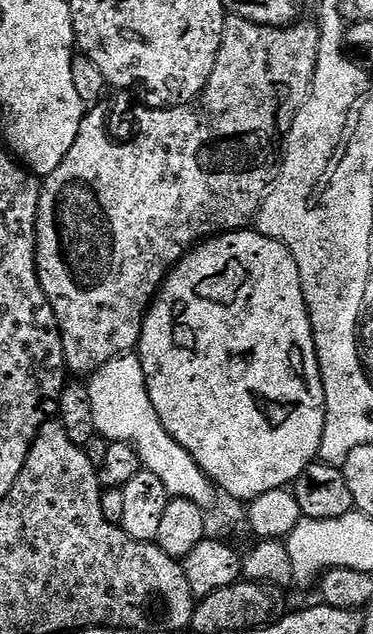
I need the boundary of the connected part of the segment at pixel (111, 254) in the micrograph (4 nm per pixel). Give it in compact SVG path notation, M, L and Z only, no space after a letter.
M227 16L223 21L223 37L221 38L221 46L217 54L217 62L213 66L213 74L209 78L209 82L205 86L205 90L200 94L197 100L191 101L190 104L181 104L178 108L149 108L146 106L138 106L139 108L131 108L128 112L123 112L119 116L119 104L110 98L104 98L94 105L84 115L81 122L81 130L77 130L77 142L73 142L73 147L69 149L69 154L65 154L65 162L61 162L61 166L57 166L57 170L53 170L53 174L45 177L41 184L39 194L39 213L37 214L37 222L35 223L35 266L39 269L39 281L43 287L45 298L49 302L49 306L53 306L53 314L59 323L59 333L61 334L61 342L63 343L63 357L67 363L68 373L77 375L79 378L90 377L92 372L97 371L101 366L105 366L111 360L115 360L118 356L131 354L139 347L139 339L143 333L143 319L147 316L147 310L151 307L151 301L155 299L157 293L162 289L164 280L167 279L167 273L195 247L204 238L214 238L224 232L238 232L246 229L247 224L256 219L260 208L263 207L263 200L271 191L272 184L279 177L279 166L281 163L281 133L285 126L290 126L295 121L295 115L299 112L304 102L311 91L311 83L315 77L315 67L317 66L317 54L319 53L319 29L314 23L303 24L304 22L296 22L289 28L270 28L268 24L254 24L253 22L245 22L245 18L237 18L236 16Z

